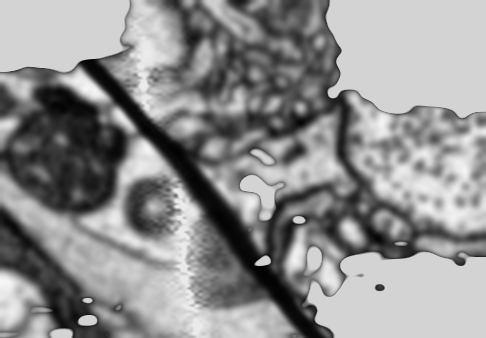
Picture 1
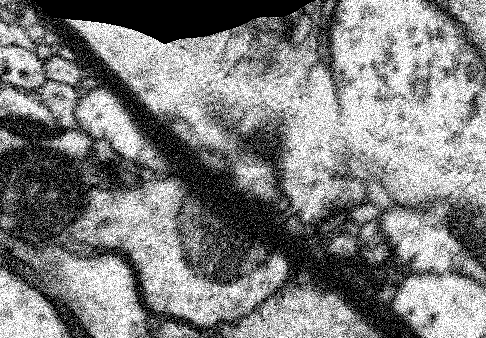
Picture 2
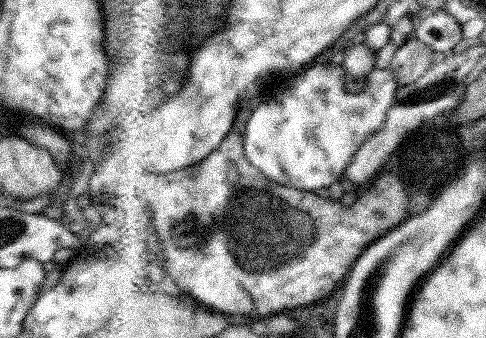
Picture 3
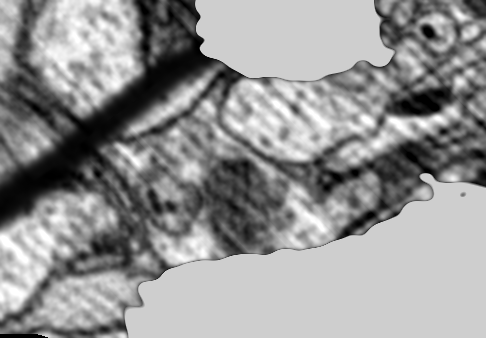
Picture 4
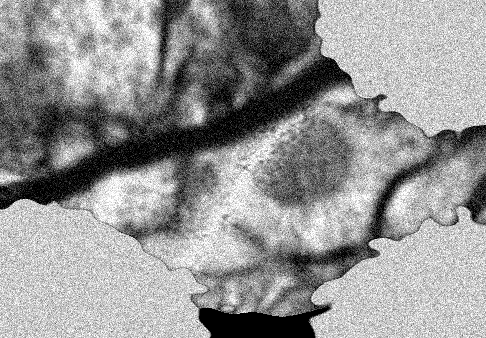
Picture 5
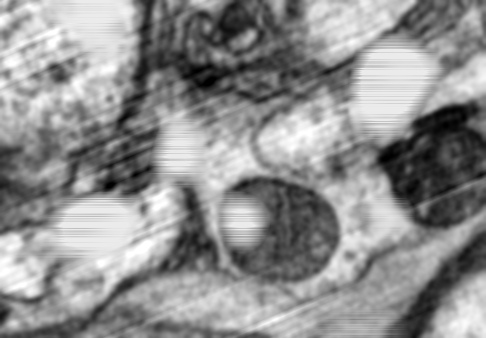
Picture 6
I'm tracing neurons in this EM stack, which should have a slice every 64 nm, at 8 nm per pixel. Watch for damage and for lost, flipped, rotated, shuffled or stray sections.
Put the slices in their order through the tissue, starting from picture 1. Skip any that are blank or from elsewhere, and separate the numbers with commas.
1, 6, 2, 5, 3, 4

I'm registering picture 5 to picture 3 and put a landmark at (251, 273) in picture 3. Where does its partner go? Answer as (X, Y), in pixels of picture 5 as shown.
(275, 196)

